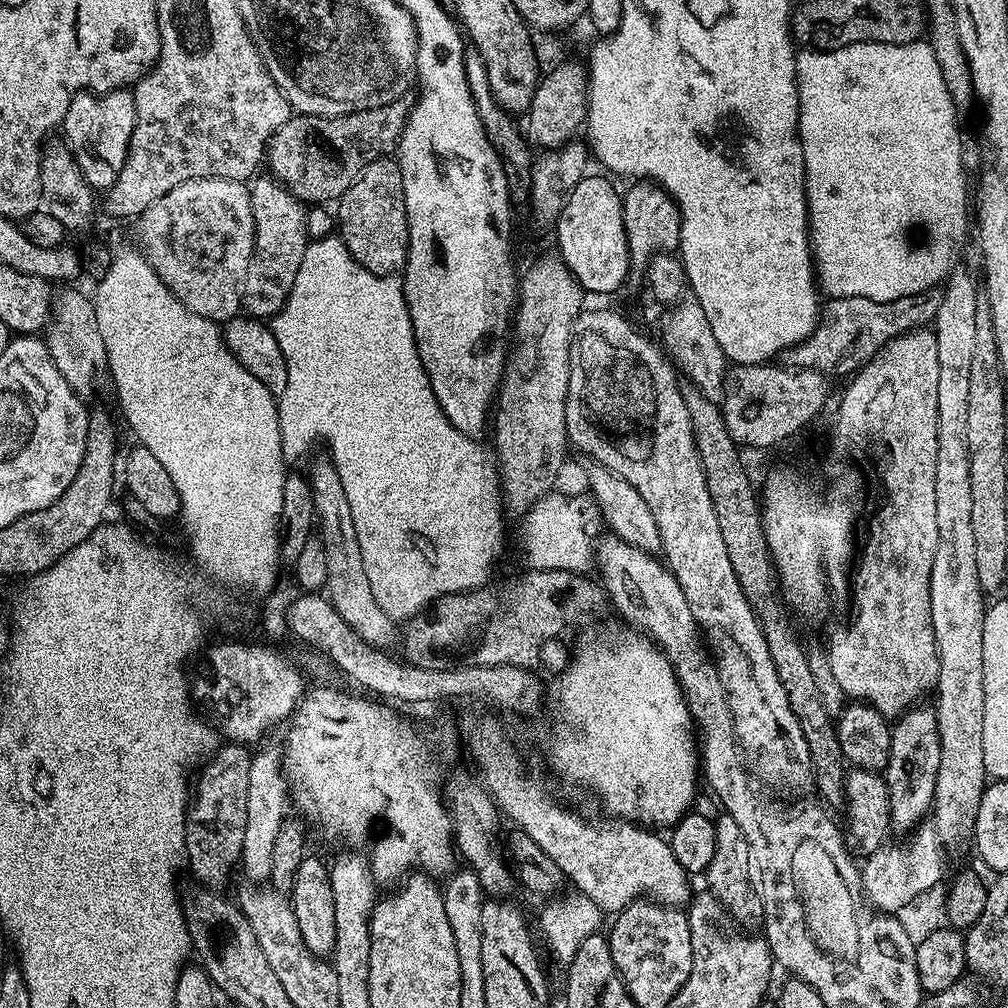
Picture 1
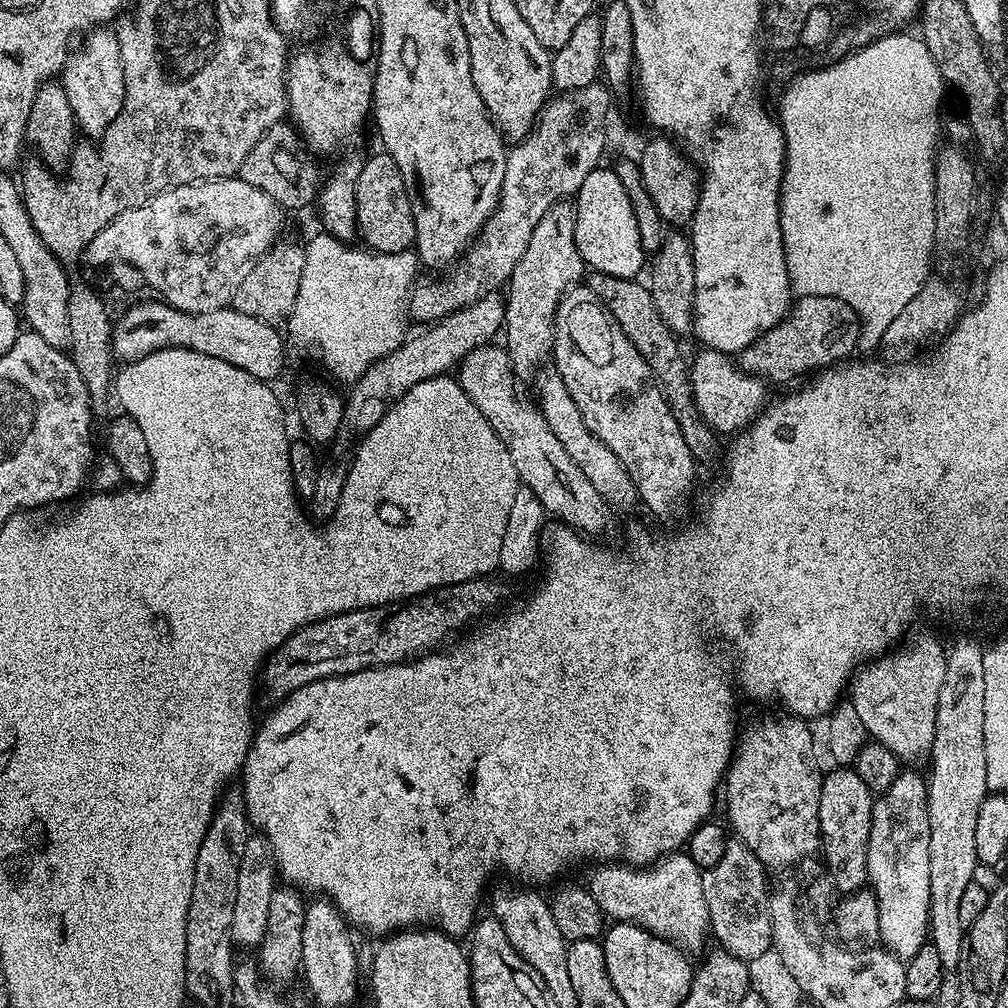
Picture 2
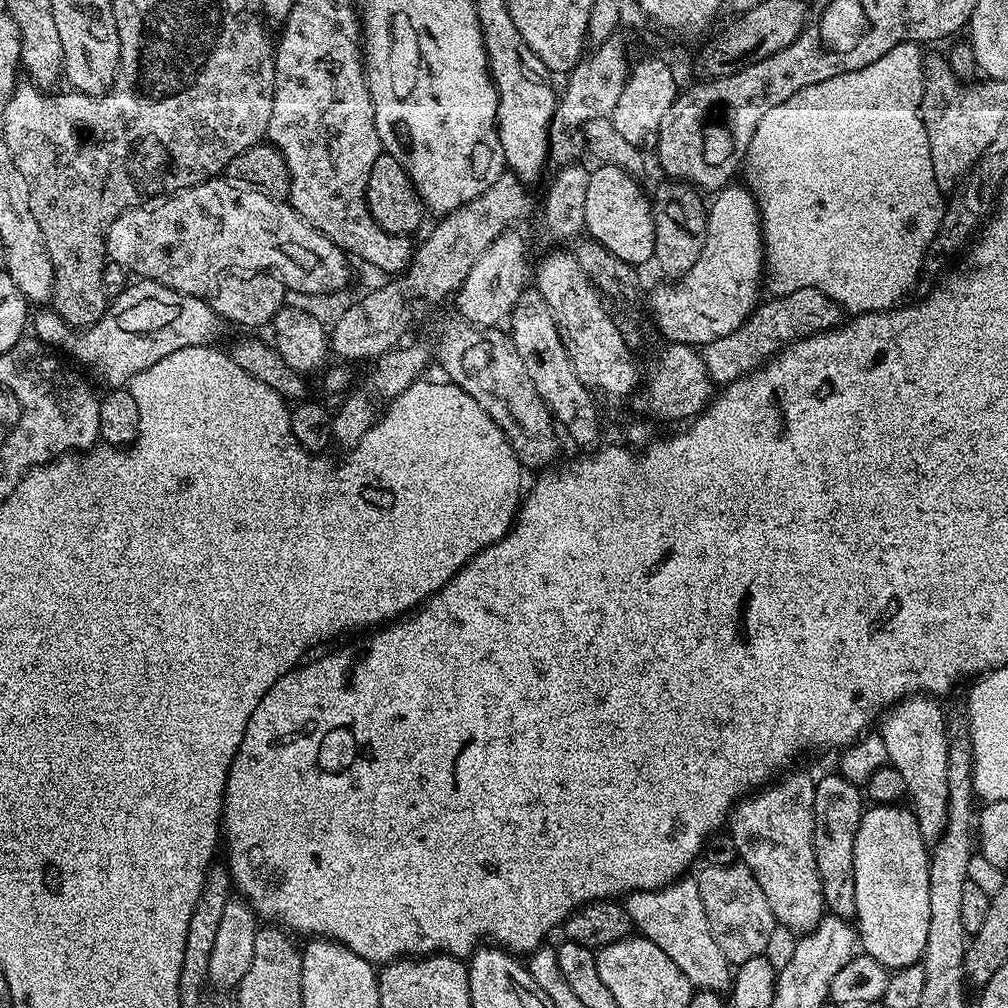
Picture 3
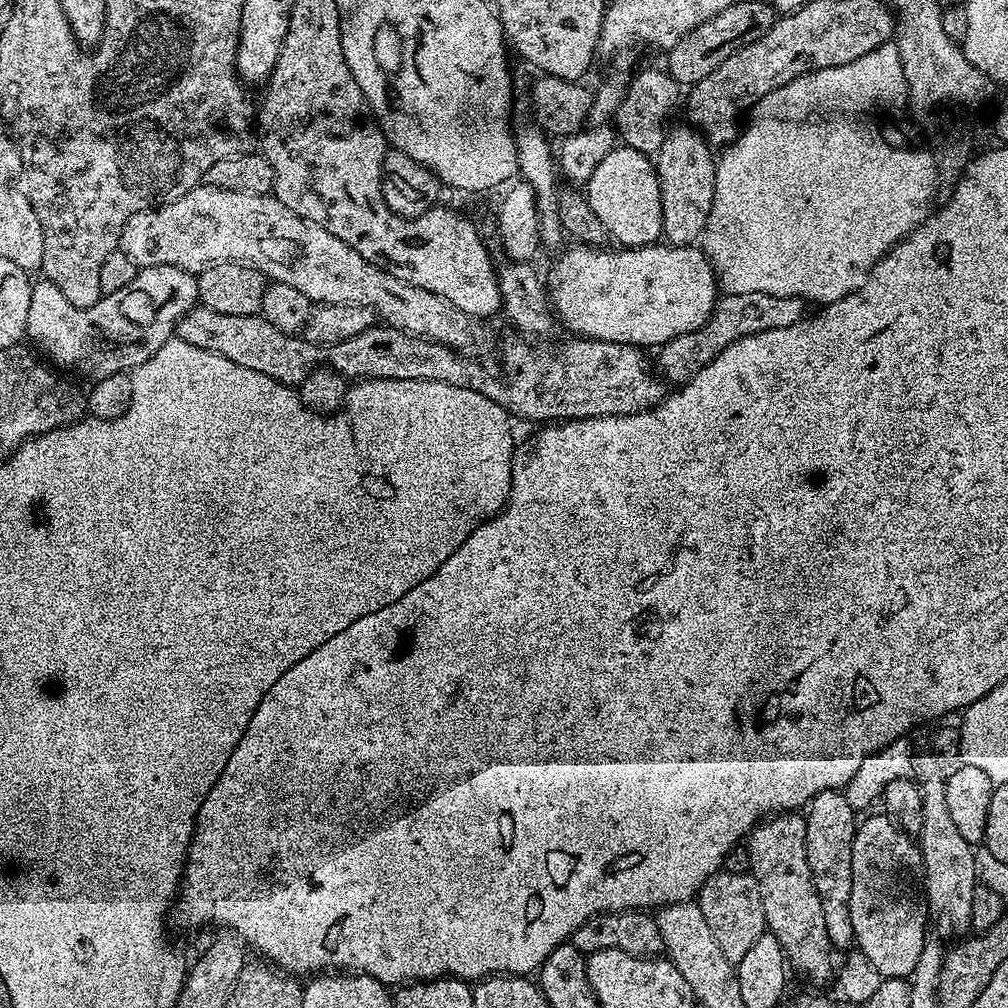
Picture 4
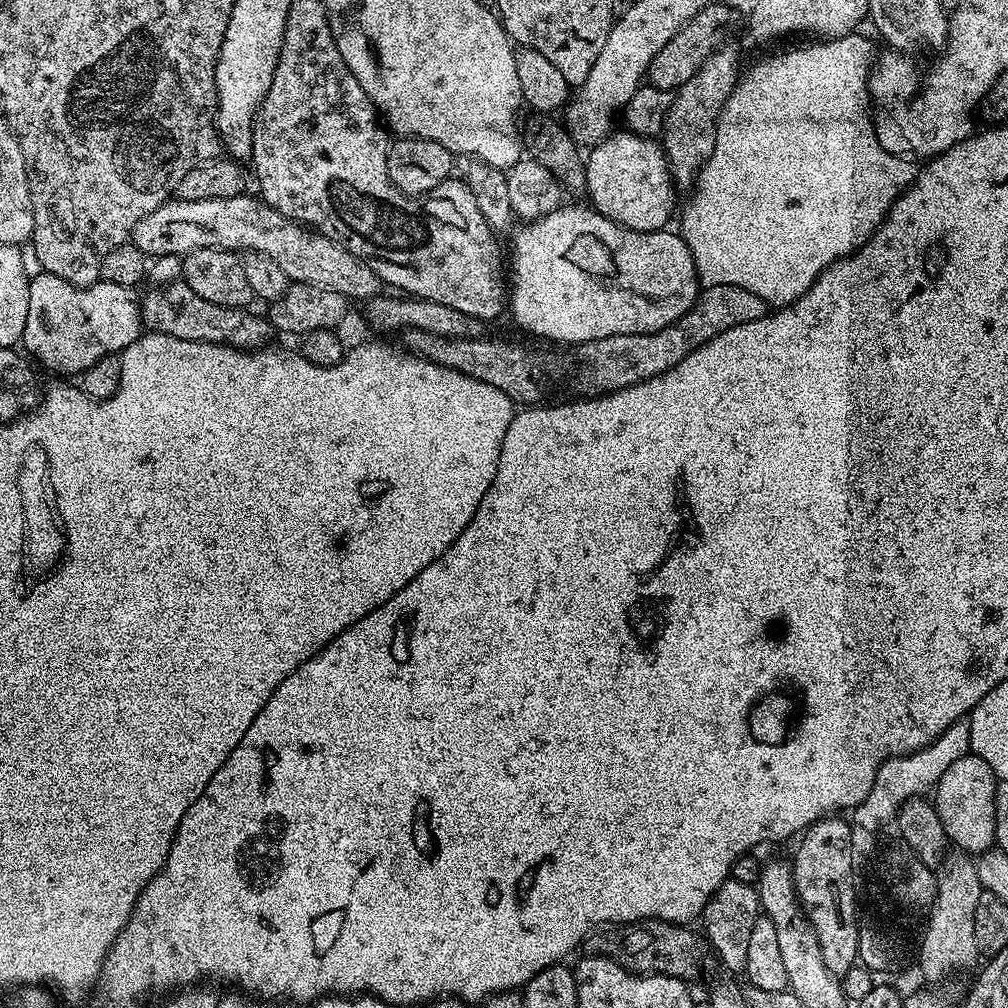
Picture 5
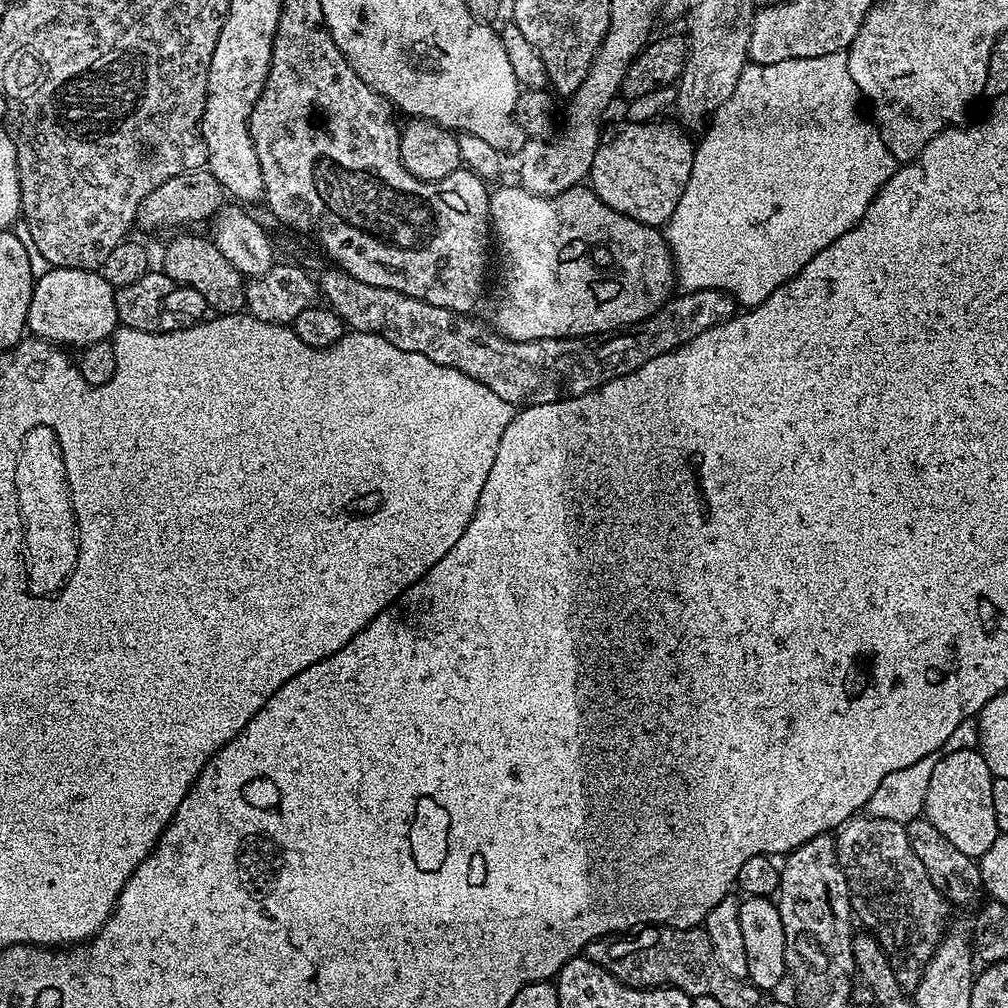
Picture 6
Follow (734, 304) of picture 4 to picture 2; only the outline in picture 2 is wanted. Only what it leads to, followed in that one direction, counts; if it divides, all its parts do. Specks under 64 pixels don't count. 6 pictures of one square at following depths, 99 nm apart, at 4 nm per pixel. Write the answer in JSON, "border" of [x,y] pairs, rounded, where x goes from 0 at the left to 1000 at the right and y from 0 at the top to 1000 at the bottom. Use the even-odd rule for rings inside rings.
{"border":[[[795,294],[777,317],[733,349],[732,360],[737,369],[753,373],[759,379],[786,377],[797,369],[806,371],[840,358],[854,337],[853,314],[839,300],[822,294]]]}

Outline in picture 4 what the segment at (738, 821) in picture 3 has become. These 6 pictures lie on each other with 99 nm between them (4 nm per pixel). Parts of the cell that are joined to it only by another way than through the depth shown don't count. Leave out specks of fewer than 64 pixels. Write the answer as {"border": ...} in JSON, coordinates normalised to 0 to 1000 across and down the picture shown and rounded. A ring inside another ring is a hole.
{"border":[[[793,805],[775,806],[755,813],[742,826],[740,840],[744,847],[745,868],[752,875],[752,887],[756,887],[758,919],[776,938],[781,955],[806,972],[824,973],[827,968],[825,947],[827,941],[823,927],[819,927],[819,907],[815,907],[815,891],[808,879],[804,855],[800,855],[800,815]]]}

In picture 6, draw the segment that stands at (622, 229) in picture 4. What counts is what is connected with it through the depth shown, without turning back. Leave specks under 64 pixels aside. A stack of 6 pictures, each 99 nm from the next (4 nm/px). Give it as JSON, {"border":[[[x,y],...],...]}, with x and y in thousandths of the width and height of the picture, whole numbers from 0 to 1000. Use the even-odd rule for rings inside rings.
{"border":[[[655,117],[642,123],[607,123],[598,128],[589,153],[585,172],[585,186],[605,208],[621,212],[638,222],[662,222],[687,168],[688,140],[674,122],[662,123]]]}

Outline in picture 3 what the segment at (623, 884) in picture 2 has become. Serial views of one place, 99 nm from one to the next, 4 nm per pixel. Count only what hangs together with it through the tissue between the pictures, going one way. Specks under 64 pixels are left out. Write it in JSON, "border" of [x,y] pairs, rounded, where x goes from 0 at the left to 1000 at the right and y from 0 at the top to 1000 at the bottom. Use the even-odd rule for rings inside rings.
{"border":[[[676,871],[660,881],[644,885],[624,885],[618,894],[630,924],[658,942],[661,950],[681,966],[688,981],[695,984],[721,985],[726,979],[727,961],[720,946],[712,942],[704,915],[700,911],[700,899],[696,899],[696,887],[692,887],[689,872]]]}

